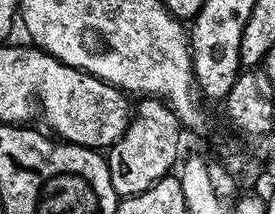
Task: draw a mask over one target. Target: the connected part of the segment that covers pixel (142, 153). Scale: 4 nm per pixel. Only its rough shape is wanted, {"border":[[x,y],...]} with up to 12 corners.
{"border":[[144,97],[107,148],[117,197],[146,193],[180,155],[182,124]]}

